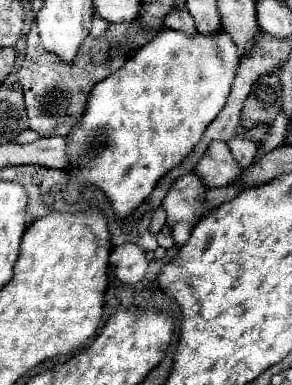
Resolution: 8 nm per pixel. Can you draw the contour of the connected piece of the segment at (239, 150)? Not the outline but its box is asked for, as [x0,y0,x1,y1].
[229,137,257,169]

